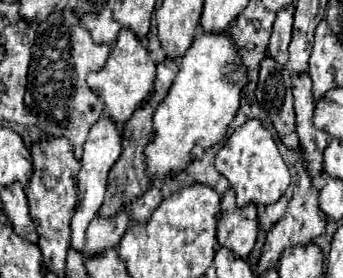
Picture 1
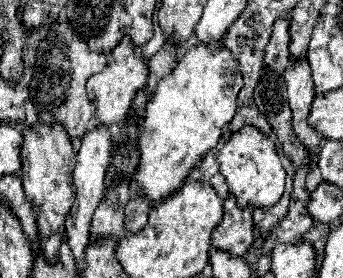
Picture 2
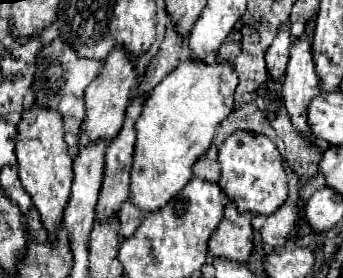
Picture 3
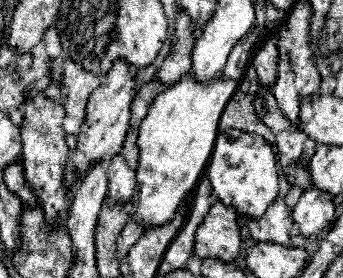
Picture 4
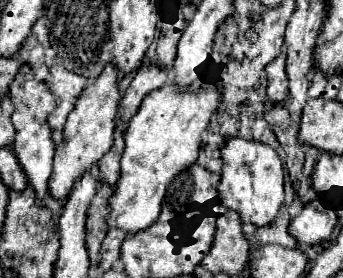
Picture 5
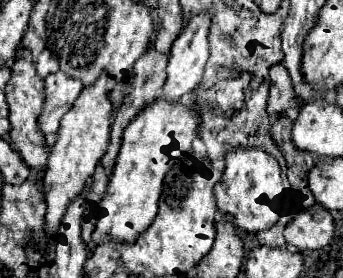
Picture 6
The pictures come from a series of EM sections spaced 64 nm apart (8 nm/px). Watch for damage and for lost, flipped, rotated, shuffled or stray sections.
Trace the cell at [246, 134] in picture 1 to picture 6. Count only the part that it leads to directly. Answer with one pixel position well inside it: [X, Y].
[252, 190]

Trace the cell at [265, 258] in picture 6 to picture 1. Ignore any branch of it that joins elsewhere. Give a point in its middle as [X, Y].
[300, 270]

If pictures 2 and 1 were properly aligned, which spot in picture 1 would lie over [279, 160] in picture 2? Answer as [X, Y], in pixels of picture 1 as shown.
[281, 161]

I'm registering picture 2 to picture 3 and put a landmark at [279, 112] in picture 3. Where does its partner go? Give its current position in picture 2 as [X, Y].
[278, 112]

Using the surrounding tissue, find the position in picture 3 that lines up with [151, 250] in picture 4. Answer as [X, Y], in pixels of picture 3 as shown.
[142, 245]

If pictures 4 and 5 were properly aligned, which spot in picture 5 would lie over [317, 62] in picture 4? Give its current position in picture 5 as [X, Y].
[323, 65]

